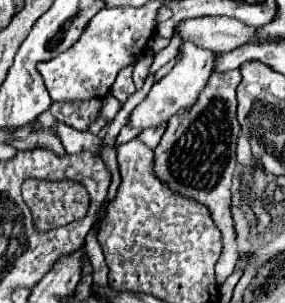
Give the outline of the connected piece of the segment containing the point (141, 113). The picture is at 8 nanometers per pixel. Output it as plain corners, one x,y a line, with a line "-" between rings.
190,41
184,43
180,47
180,51
184,53
184,57
174,65
174,69
166,77
162,77
158,83
152,85
146,99
130,113
128,127
134,127
134,129
158,129
162,123
168,123
168,119
172,115
176,115
182,109
190,109
198,101
198,95
206,87
206,83
210,79
210,73
212,73
214,53
210,53
206,49
200,49
196,45
190,45

